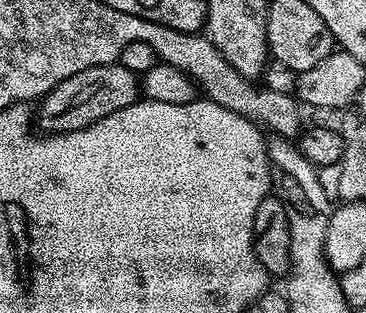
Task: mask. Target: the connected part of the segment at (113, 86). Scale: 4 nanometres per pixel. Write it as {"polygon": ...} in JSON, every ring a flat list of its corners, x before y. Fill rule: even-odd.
{"polygon":[[120,62,84,68,79,70,79,74,60,80,51,91,45,93,40,101,40,129,47,134,74,132,91,126,99,118,107,118,107,114,115,114,115,110,123,110,137,103,138,99,138,73,127,70]]}

